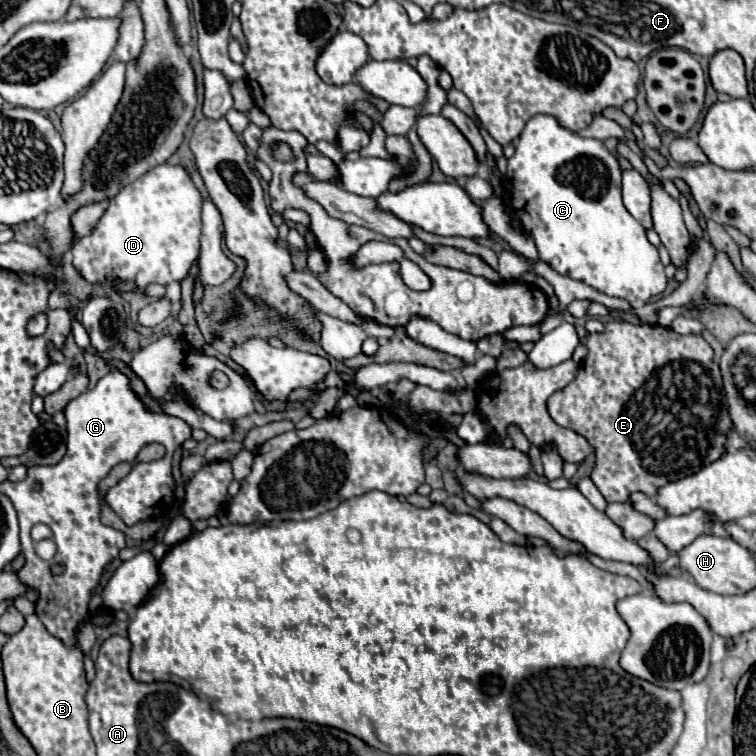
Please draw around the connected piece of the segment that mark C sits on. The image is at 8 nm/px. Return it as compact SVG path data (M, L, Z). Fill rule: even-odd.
M540 114L528 120L522 130L516 152L508 160L508 172L516 170L516 206L522 206L524 232L536 242L540 260L562 276L580 280L596 292L628 300L634 308L644 306L652 296L666 288L664 266L658 258L658 248L646 238L646 230L626 210L622 202L622 168L614 152L598 138L582 138L576 132L560 126L556 116Z

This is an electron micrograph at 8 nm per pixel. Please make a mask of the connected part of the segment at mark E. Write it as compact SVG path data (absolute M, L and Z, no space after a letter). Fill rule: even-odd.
M610 320L610 322L606 322L602 334L588 334L586 346L588 346L588 356L580 364L576 380L572 380L566 388L562 388L562 390L558 390L550 396L548 412L550 412L550 416L556 424L576 430L578 434L588 438L588 442L596 448L596 466L594 466L594 472L592 472L592 482L602 492L606 502L626 502L628 496L632 492L638 492L638 490L648 494L648 496L654 496L656 490L660 486L664 486L666 482L690 476L690 474L698 472L704 462L712 464L714 460L718 460L724 454L726 432L732 430L732 420L728 416L728 406L726 406L726 394L724 394L724 386L722 386L720 368L714 362L714 352L710 348L710 344L702 336L692 336L692 334L682 336L682 334L676 334L672 328L664 328L664 326L648 326L648 324L630 324L630 322L624 322L624 320L620 320L620 322Z

